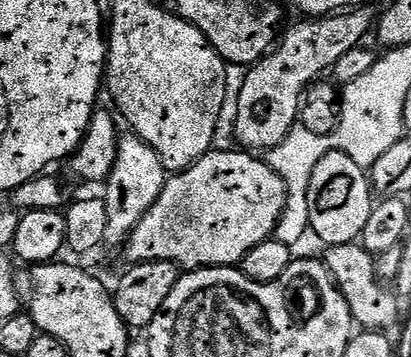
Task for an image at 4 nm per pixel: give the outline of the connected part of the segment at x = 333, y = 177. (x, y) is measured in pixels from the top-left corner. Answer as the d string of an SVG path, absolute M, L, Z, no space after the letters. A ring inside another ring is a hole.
M331 151L318 161L314 169L307 200L310 206L309 230L329 247L359 240L362 229L370 219L374 193L365 168L355 164L341 151Z

